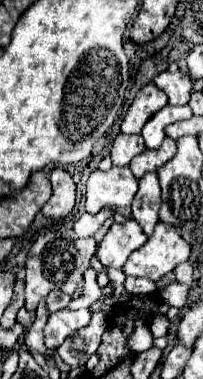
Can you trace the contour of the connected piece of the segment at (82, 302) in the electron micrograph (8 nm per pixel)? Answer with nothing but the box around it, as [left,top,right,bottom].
[68,267,113,310]

